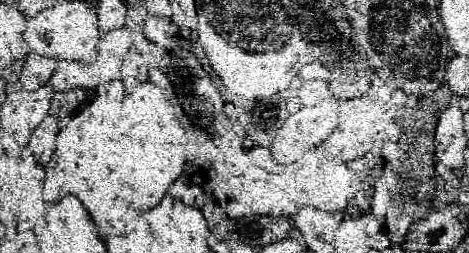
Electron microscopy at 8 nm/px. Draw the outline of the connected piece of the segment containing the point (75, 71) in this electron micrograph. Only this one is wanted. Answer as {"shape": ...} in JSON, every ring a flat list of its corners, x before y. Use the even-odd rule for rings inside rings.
{"shape":[[121,26,117,30,109,30,109,32,101,34,99,44,97,44,99,56,97,56,97,60,93,64,89,64,89,66,75,64,73,60,67,60,67,58,57,60,57,68,55,68,53,78,51,78,53,88,55,90,65,90,65,88,75,88,75,86,91,88,91,86,121,80,121,62,123,62,123,56,131,50,131,44,133,44,133,30,129,26]]}

